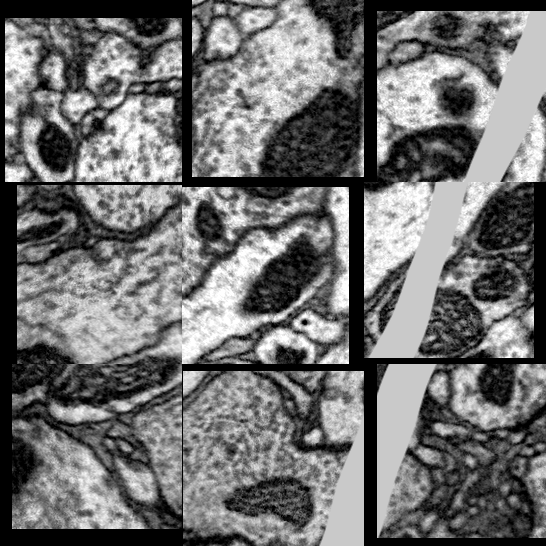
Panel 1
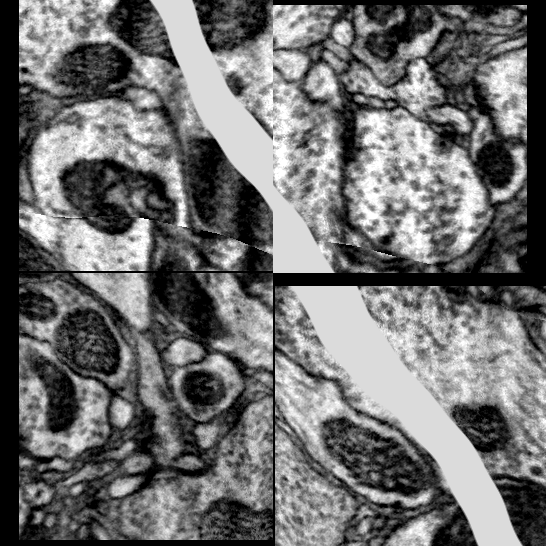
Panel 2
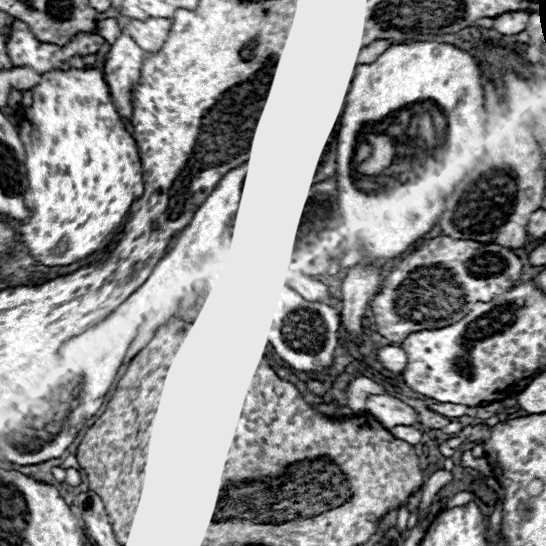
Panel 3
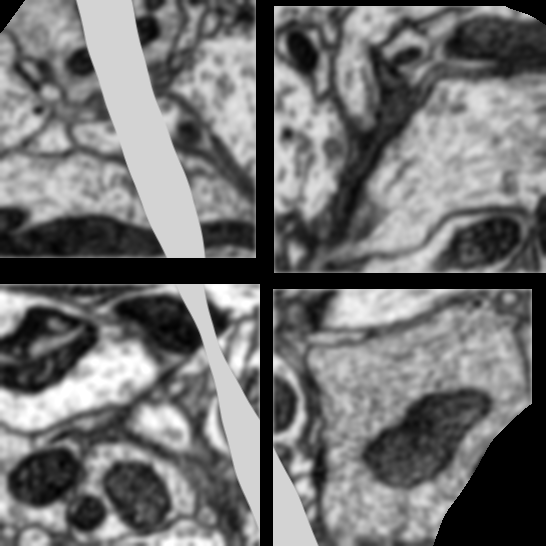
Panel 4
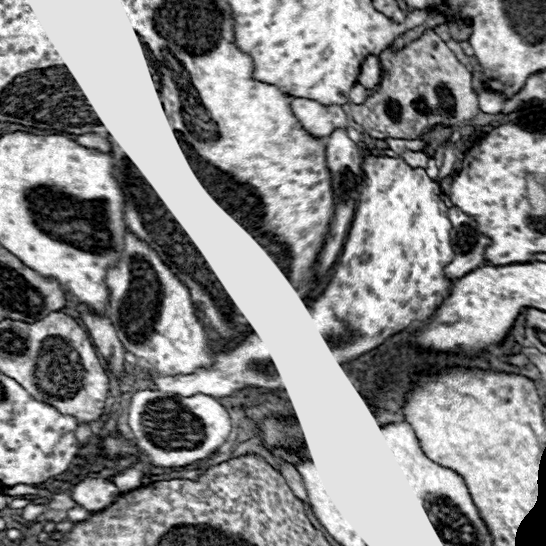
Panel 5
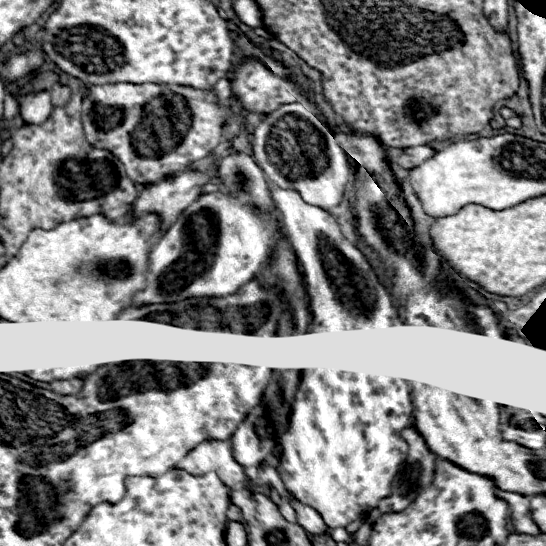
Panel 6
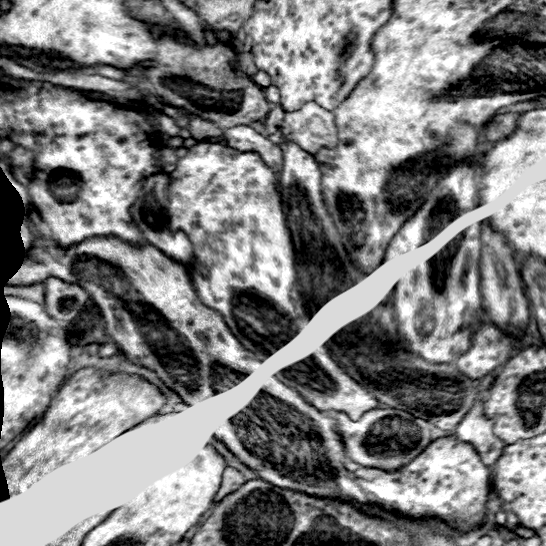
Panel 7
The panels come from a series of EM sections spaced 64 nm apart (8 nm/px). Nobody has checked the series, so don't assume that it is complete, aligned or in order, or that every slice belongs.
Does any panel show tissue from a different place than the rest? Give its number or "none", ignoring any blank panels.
none

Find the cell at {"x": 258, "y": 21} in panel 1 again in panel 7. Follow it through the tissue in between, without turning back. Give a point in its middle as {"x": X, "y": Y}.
{"x": 315, "y": 127}

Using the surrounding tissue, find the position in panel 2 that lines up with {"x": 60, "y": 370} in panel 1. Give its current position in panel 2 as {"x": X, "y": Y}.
{"x": 414, "y": 451}

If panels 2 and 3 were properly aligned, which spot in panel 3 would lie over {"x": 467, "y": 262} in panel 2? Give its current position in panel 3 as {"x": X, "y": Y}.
{"x": 23, "y": 262}

